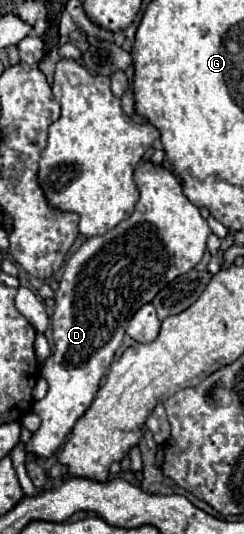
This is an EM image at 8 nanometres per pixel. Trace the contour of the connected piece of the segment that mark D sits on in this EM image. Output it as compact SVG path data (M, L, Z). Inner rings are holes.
M145 162L135 168L135 184L141 194L135 212L113 230L89 238L65 264L61 284L55 292L55 314L51 318L55 354L49 356L49 360L45 360L41 366L41 374L49 384L49 392L43 400L33 404L33 412L41 418L41 428L37 430L37 434L31 436L27 452L35 456L47 458L55 454L75 422L87 412L137 308L149 304L157 296L157 292L173 282L177 276L195 268L205 254L205 242L211 230L201 218L199 208L183 196L181 182L175 178L175 174L163 166Z

